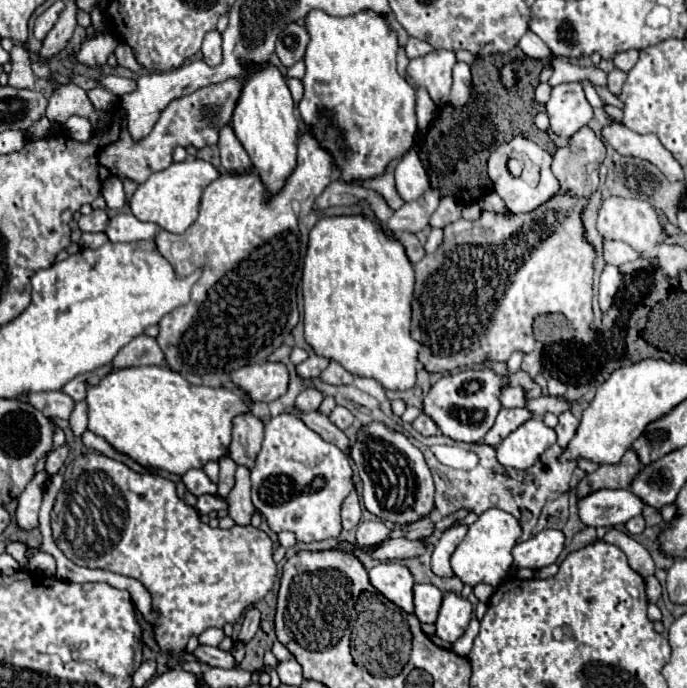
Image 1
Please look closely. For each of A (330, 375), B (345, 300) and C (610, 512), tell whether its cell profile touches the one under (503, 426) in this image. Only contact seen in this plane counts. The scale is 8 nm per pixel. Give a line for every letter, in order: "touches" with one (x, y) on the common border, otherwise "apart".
A: apart
B: apart
C: apart

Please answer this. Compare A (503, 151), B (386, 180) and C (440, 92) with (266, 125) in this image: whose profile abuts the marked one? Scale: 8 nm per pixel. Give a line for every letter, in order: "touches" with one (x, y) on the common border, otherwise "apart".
A: apart
B: apart
C: apart

